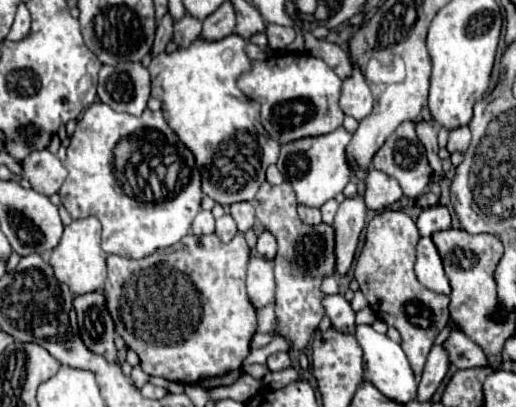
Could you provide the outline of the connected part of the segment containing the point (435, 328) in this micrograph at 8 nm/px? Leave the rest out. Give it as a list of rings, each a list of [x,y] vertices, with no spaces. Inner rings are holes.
[[[383,210],[375,214],[367,224],[365,246],[357,258],[353,272],[375,316],[399,330],[401,348],[405,350],[415,376],[421,378],[427,354],[437,334],[449,322],[449,298],[423,288],[415,278],[413,262],[415,262],[417,240],[419,240],[417,226],[407,214],[395,210]],[[407,306],[421,306],[421,308],[407,308]]]

